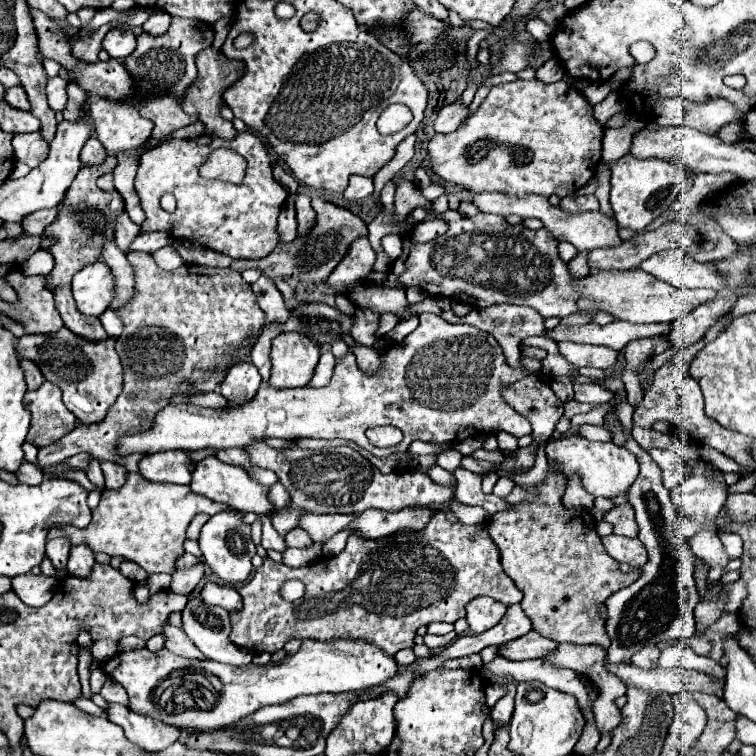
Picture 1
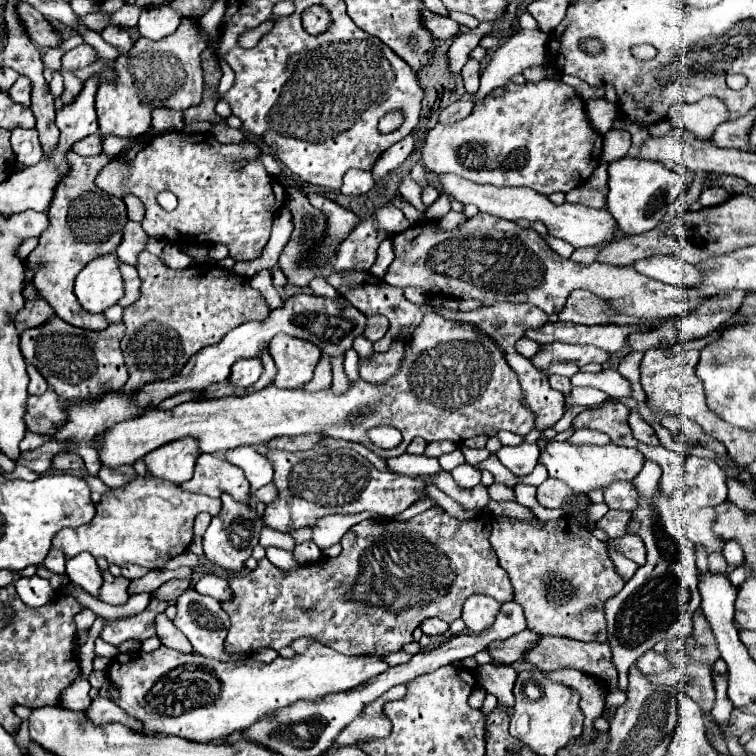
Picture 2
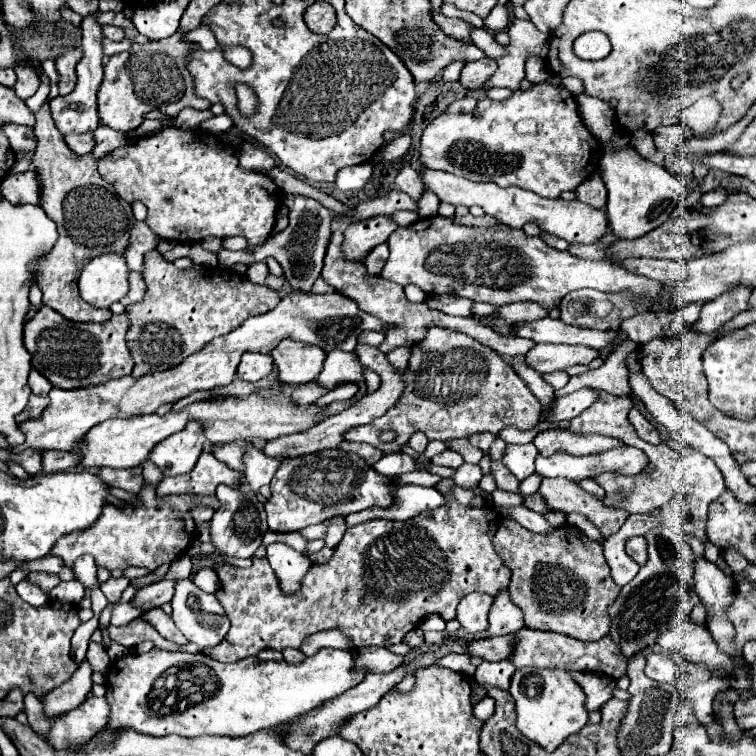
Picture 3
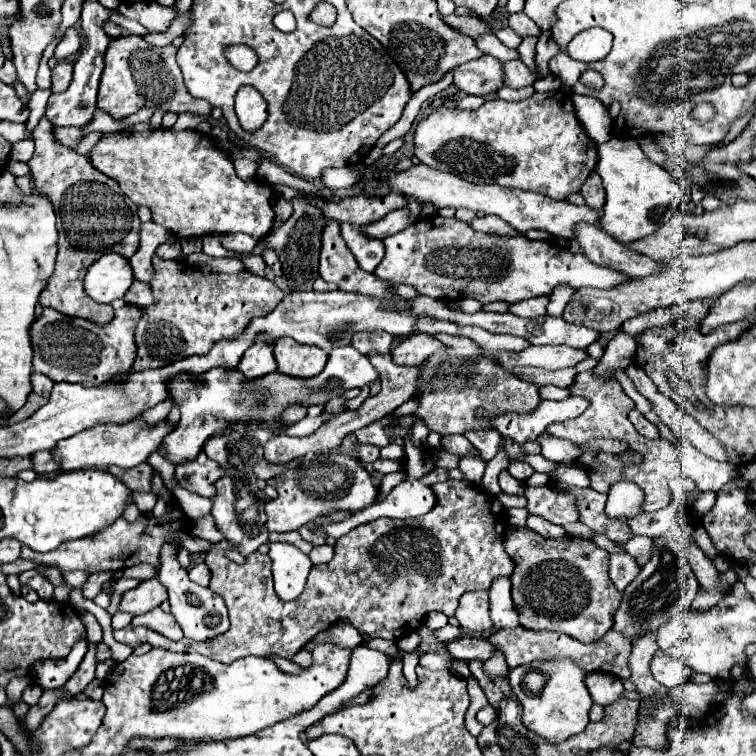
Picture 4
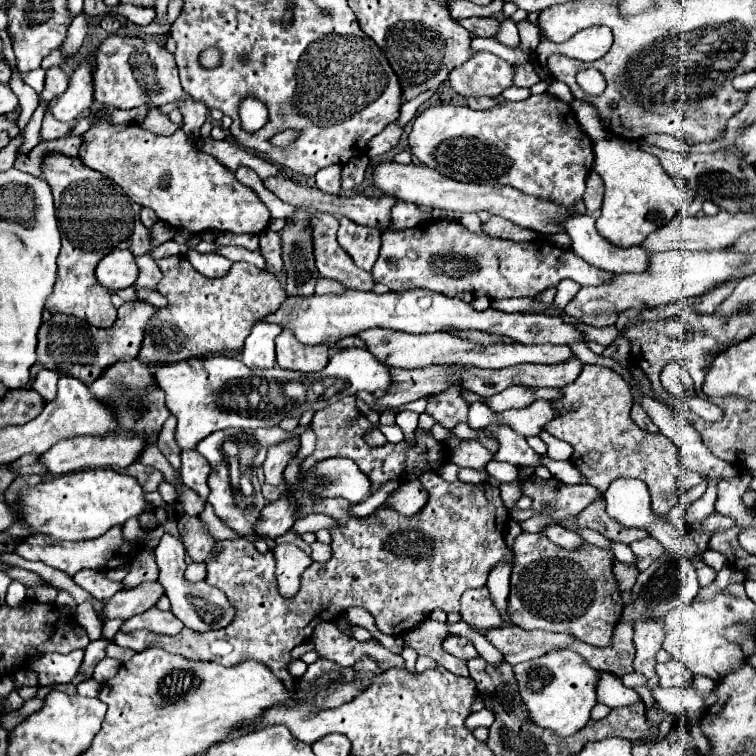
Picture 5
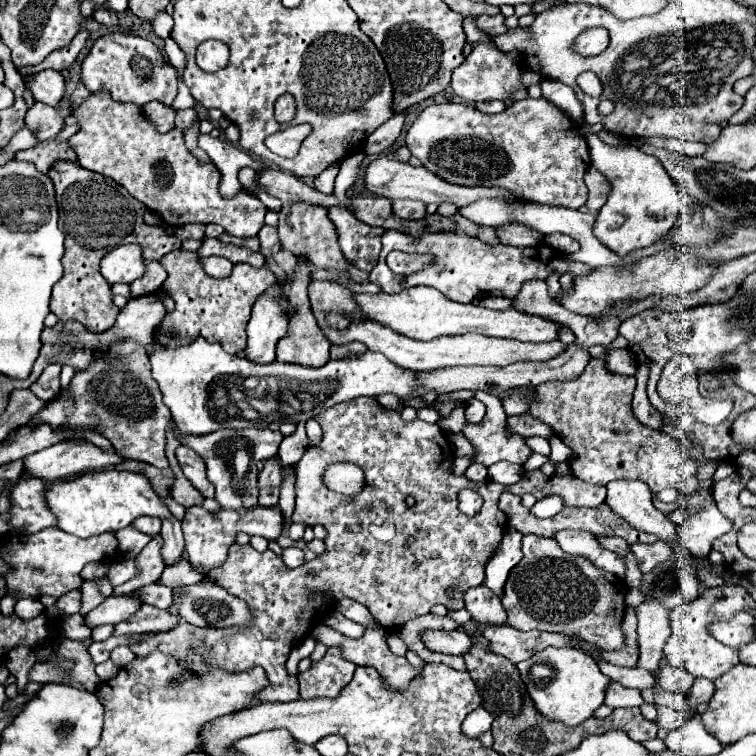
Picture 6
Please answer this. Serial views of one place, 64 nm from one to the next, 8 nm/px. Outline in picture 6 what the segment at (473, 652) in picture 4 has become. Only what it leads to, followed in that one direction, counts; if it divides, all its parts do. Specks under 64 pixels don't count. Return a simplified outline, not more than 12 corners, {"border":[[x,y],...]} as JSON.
{"border":[[460,630],[424,632],[430,650],[464,656],[472,640]]}

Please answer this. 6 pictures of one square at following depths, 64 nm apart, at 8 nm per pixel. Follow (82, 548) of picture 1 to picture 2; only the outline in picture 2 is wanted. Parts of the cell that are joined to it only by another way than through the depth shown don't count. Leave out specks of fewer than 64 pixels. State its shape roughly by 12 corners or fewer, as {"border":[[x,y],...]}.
{"border":[[80,552],[66,562],[68,578],[96,598],[102,584],[94,556]]}

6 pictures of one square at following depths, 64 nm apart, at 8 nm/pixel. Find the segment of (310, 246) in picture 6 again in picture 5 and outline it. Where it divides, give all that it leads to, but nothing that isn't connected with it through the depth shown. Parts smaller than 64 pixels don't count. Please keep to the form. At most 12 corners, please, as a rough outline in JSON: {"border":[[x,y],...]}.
{"border":[[316,212],[312,240],[322,278],[344,288],[372,290],[358,268],[336,240],[338,220]]}

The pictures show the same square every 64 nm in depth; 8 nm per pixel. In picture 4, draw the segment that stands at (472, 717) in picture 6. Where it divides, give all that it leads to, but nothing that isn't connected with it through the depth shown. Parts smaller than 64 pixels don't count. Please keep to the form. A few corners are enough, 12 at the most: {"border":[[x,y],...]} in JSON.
{"border":[[490,704],[476,714],[482,726],[492,724],[496,710]]}

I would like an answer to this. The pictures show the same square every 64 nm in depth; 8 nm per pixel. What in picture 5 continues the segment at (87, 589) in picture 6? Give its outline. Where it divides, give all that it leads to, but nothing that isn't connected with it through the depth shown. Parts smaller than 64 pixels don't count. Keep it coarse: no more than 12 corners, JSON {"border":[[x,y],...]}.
{"border":[[90,602],[76,608],[76,620],[90,640],[102,638],[102,622]]}

